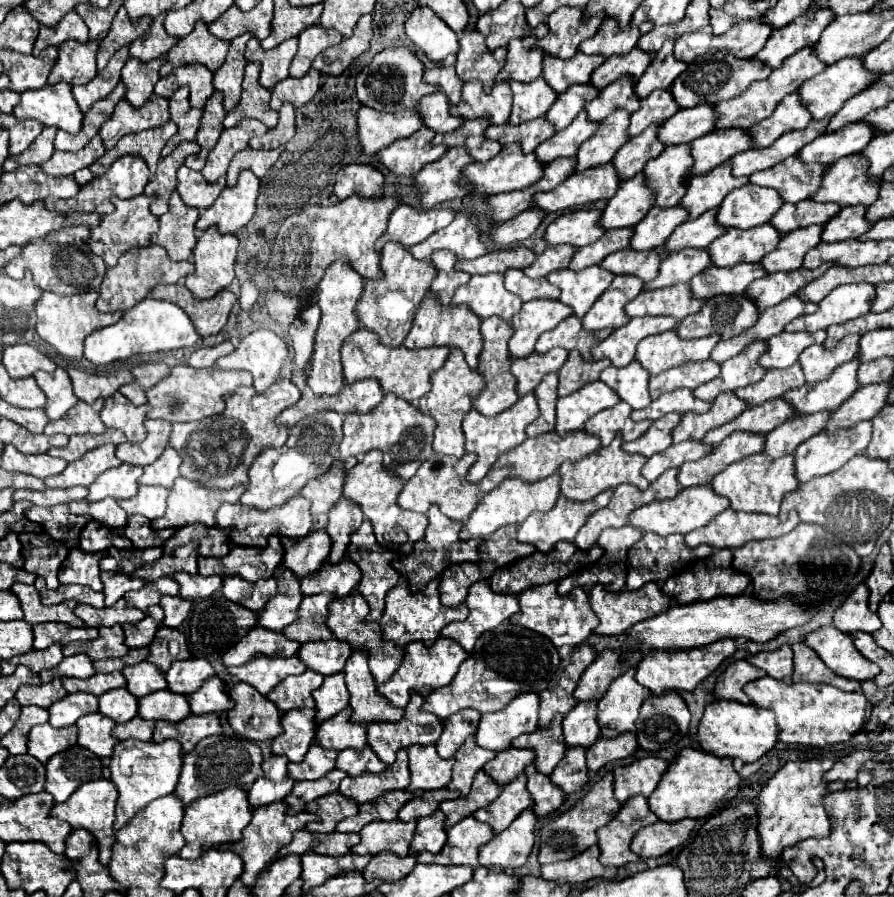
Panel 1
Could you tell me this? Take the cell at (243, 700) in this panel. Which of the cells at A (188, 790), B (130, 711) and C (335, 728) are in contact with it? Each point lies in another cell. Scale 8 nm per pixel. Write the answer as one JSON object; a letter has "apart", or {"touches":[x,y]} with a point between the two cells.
{"A":{"touches":[245,737]},"B":"apart","C":"apart"}

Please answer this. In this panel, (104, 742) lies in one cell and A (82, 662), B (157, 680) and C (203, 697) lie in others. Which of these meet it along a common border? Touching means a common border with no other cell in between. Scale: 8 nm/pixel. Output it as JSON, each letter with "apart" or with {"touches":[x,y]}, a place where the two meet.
{"A":"apart","B":"apart","C":"apart"}

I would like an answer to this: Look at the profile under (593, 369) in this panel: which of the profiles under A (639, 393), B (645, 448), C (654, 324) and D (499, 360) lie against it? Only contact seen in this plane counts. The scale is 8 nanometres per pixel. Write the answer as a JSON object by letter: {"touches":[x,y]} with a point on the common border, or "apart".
{"A":{"touches":[603,370]},"B":"apart","C":{"touches":[604,358]},"D":"apart"}

